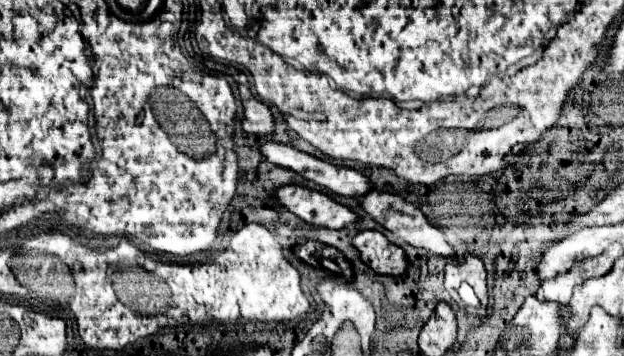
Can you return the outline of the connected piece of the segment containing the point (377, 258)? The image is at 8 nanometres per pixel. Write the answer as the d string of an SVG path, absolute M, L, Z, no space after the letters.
M362 230L352 238L352 246L360 252L360 258L374 272L398 278L406 272L406 258L402 248L388 242L384 234L376 230Z

